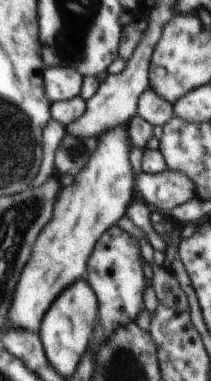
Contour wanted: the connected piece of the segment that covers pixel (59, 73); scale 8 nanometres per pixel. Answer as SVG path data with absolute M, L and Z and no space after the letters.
M47 67L44 70L44 92L51 103L79 97L83 77L74 69Z

